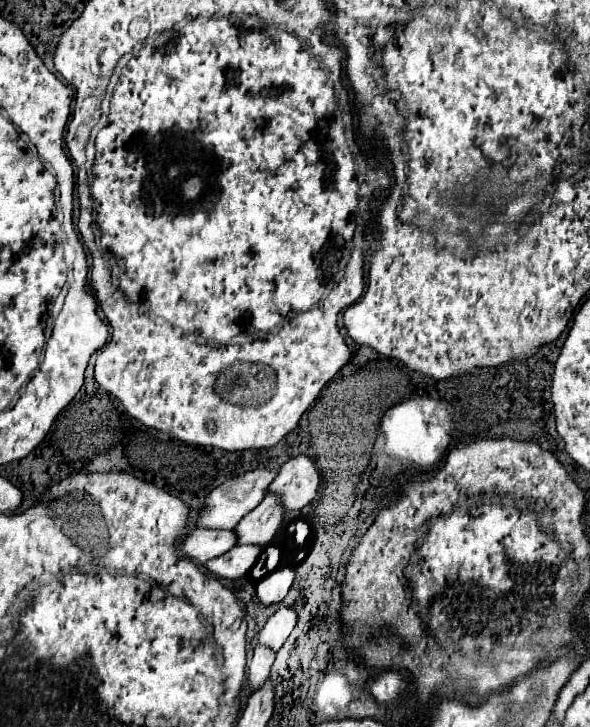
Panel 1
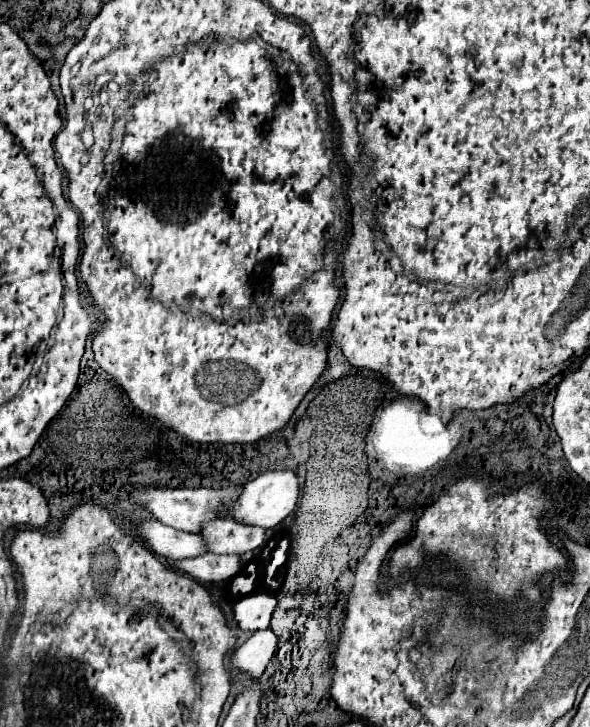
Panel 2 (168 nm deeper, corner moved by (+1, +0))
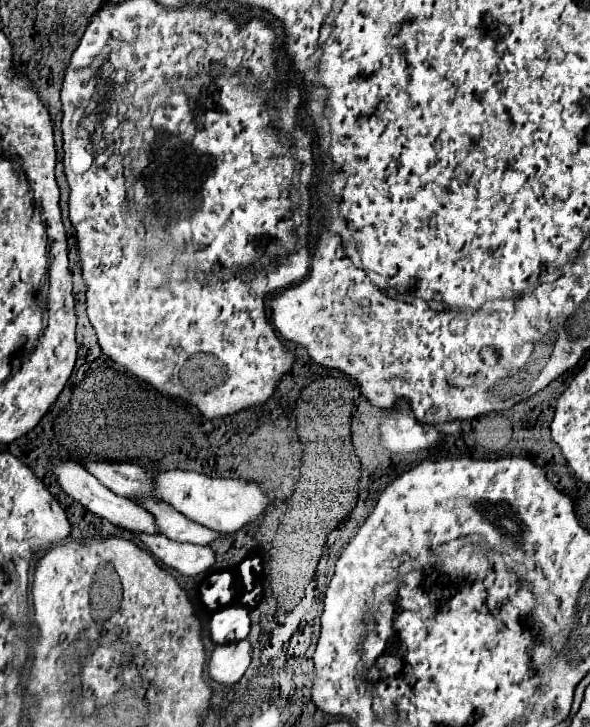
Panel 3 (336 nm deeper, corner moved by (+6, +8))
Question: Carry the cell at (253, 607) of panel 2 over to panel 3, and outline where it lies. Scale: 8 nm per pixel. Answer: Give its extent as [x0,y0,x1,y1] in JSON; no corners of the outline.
[208,603,250,645]

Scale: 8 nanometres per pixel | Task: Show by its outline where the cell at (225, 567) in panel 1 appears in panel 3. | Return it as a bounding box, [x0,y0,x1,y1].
[136,533,216,577]

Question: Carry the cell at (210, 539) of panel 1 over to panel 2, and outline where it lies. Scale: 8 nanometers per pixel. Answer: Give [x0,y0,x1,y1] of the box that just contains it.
[137,521,209,561]

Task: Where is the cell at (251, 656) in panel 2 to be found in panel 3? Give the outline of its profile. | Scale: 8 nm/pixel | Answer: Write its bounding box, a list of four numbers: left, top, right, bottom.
[208,639,250,685]

